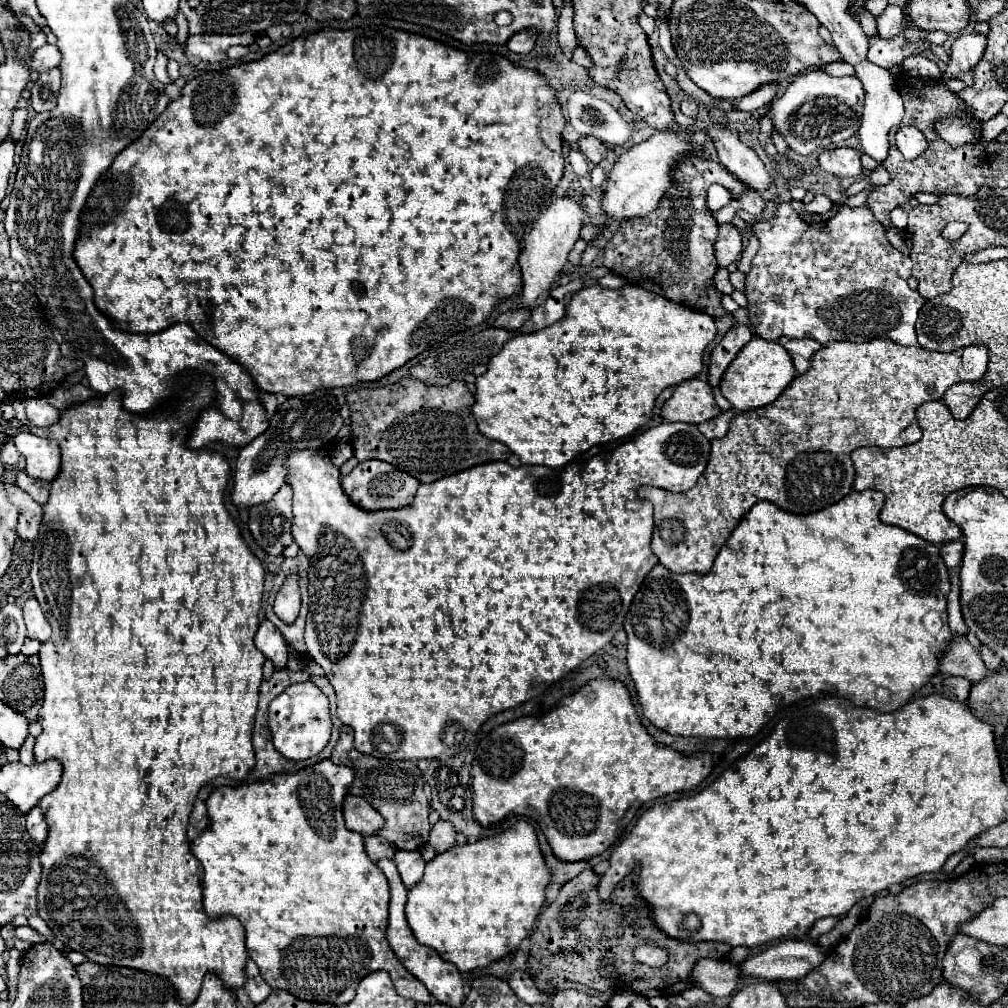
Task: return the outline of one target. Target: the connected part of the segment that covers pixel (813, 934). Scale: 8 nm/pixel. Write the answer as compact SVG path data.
M825 917L825 919L819 919L815 925L813 925L813 929L809 931L809 939L811 941L817 941L817 937L819 935L823 935L823 933L829 933L835 925L839 923L839 917Z

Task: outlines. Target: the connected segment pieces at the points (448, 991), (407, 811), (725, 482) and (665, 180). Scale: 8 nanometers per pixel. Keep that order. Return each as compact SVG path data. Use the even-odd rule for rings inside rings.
M381 859L377 863L377 867L381 867L381 871L385 873L387 881L389 881L389 887L391 887L391 903L389 903L389 927L387 927L386 938L391 945L391 949L395 951L397 959L403 963L403 967L415 977L419 979L427 991L439 1001L439 1003L445 1003L449 1007L461 1007L461 1003L465 1001L465 993L463 993L463 979L461 979L461 973L459 969L449 963L449 961L443 961L437 953L433 953L433 949L425 947L425 945L419 945L407 925L407 919L405 919L405 903L407 903L407 887L403 885L399 873L397 873L397 867L391 859Z
M343 725L341 739L335 745L331 761L337 765L347 765L353 769L355 779L349 785L349 793L367 799L367 803L379 811L385 819L385 825L377 831L379 837L393 843L397 849L415 851L427 843L431 825L427 821L429 801L423 791L423 775L417 769L415 761L385 761L363 755L353 747L353 729Z
M873 339L869 343L851 343L851 341L833 341L829 345L825 345L823 349L819 349L813 355L811 361L811 369L805 375L797 375L793 379L793 383L779 395L777 401L773 401L767 407L761 409L753 409L753 411L745 411L745 413L737 413L733 417L733 423L729 423L729 433L723 439L715 439L711 441L711 459L709 465L705 469L705 473L699 477L699 481L695 483L695 487L691 487L685 493L669 493L665 489L657 489L657 487L641 487L637 491L639 499L651 501L653 509L655 509L655 529L653 529L653 541L651 541L651 549L657 555L659 563L673 571L673 573L697 573L697 575L705 575L709 573L719 549L723 547L723 543L727 541L727 537L731 535L731 531L737 527L737 523L741 521L741 517L757 503L757 501L771 501L773 505L777 505L779 509L787 511L787 513L795 513L795 515L807 515L807 513L815 513L821 511L837 501L841 501L845 495L851 493L853 487L853 461L851 461L851 451L855 451L857 447L901 447L901 445L911 445L917 443L921 439L921 427L915 421L915 409L927 401L933 399L941 399L943 393L955 385L955 383L963 383L963 381L979 381L983 377L987 369L987 347L985 345L971 345L971 347L963 347L957 349L953 353L931 353L919 345L913 347L903 347L903 345L895 345L893 341L887 339Z
M687 129L683 133L669 133L657 131L647 141L633 145L625 151L609 171L607 189L601 199L601 209L611 221L623 223L635 217L647 217L653 209L657 209L661 197L665 195L667 187L671 185L671 169L675 163L689 151L697 151L707 141L705 129Z

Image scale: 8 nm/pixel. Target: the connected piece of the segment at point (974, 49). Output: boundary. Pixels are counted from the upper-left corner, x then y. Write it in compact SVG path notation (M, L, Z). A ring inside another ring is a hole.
M963 33L951 45L951 61L947 63L945 77L957 77L959 73L967 73L981 61L981 53L985 53L987 41L981 33Z

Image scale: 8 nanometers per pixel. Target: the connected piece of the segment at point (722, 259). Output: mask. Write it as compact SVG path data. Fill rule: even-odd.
M731 223L719 225L719 233L715 239L715 257L719 267L727 267L737 261L741 255L741 235Z

